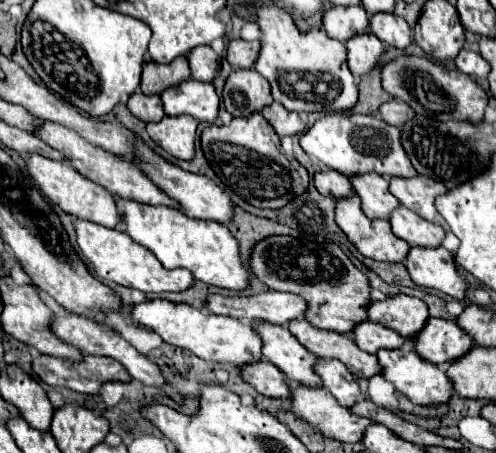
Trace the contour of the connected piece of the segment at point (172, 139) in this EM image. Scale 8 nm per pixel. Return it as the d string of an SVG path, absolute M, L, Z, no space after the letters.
M180 115L180 117L164 117L160 123L148 123L146 131L154 143L158 143L166 153L176 159L194 159L196 145L196 129L198 121Z

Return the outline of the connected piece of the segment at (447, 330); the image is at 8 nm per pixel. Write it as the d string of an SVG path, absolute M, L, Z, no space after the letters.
M430 317L424 327L406 343L426 361L430 363L450 363L464 355L474 343L462 333L462 329L450 319Z

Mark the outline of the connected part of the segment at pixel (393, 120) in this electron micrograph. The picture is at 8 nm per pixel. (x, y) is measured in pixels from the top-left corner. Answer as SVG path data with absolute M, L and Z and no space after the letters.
M392 101L392 103L384 103L380 107L380 115L386 123L402 127L406 121L416 117L416 111L412 111L412 107L404 101Z

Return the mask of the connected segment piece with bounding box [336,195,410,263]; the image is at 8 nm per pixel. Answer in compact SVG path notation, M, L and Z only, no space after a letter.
M356 195L348 199L338 199L336 205L336 221L340 229L348 235L352 245L364 255L374 261L390 261L400 263L408 257L408 243L392 233L390 223L370 221Z

